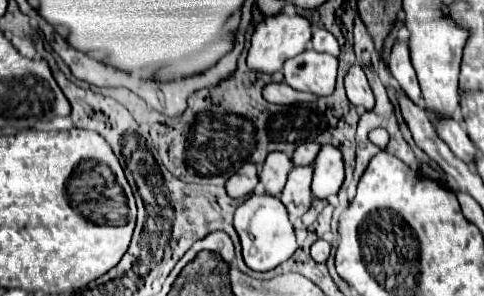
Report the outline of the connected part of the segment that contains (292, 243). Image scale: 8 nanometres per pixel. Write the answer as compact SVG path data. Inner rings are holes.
M253 194L245 202L241 202L235 212L233 226L241 240L243 260L255 272L273 270L275 266L289 260L293 256L293 252L299 248L285 206L281 204L279 198L273 198L269 194L261 194L261 196Z

